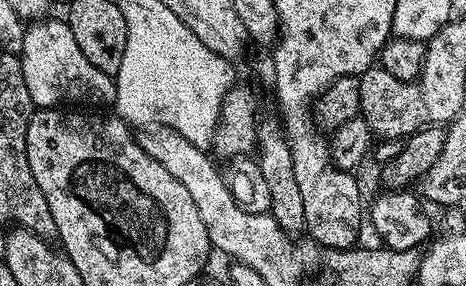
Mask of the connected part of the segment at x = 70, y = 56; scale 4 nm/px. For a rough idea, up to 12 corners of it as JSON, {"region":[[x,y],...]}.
{"region":[[69,22],[25,28],[24,85],[35,108],[109,108],[115,76],[84,57]]}

